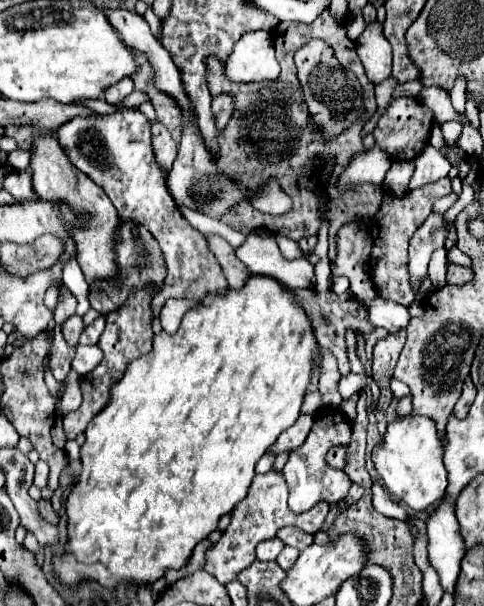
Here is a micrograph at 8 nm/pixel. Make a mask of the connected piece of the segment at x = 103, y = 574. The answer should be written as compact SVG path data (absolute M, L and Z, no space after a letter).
M252 276L242 290L228 290L224 296L206 296L200 306L188 310L182 318L182 324L176 334L160 332L154 336L154 344L150 354L130 362L122 380L112 390L112 400L102 414L98 414L90 426L86 428L86 442L80 450L80 474L76 484L72 486L66 498L66 516L68 516L68 540L62 554L54 554L52 566L54 576L70 586L76 588L82 582L98 582L104 588L116 590L120 584L124 586L152 586L156 580L164 576L168 568L180 570L188 564L194 546L208 538L212 530L218 528L218 522L224 514L234 510L234 506L246 498L248 488L254 478L254 466L266 452L266 448L286 430L292 426L300 416L300 406L304 392L310 382L310 370L314 364L314 346L316 338L310 330L310 322L306 322L306 314L298 310L296 298L284 290L276 280L266 276Z

